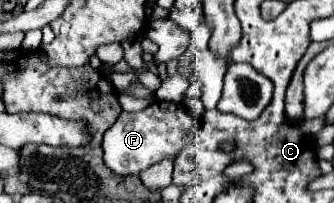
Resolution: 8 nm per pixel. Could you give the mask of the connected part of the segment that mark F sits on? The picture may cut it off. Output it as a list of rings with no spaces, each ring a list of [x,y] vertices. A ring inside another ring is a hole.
[[[157,100],[139,112],[119,114],[117,122],[103,136],[103,160],[115,174],[139,174],[165,158],[175,158],[191,142],[193,134],[195,118],[183,108],[181,102]]]

